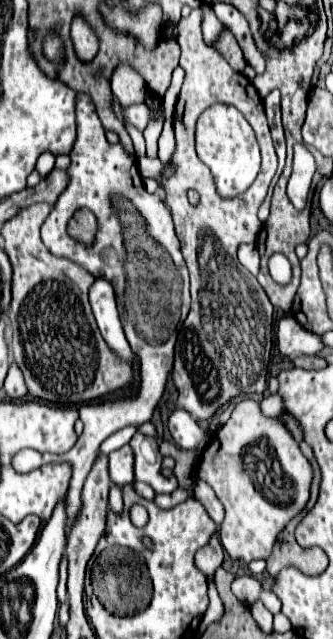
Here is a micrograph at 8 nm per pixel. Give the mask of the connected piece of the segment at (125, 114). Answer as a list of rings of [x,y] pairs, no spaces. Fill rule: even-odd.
[[[115,102],[115,114],[117,114],[119,120],[125,120],[125,118],[131,120],[131,124],[135,124],[139,130],[145,130],[147,124],[151,120],[155,120],[155,110],[145,106],[145,104],[135,104],[127,110],[121,110],[121,106]]]

